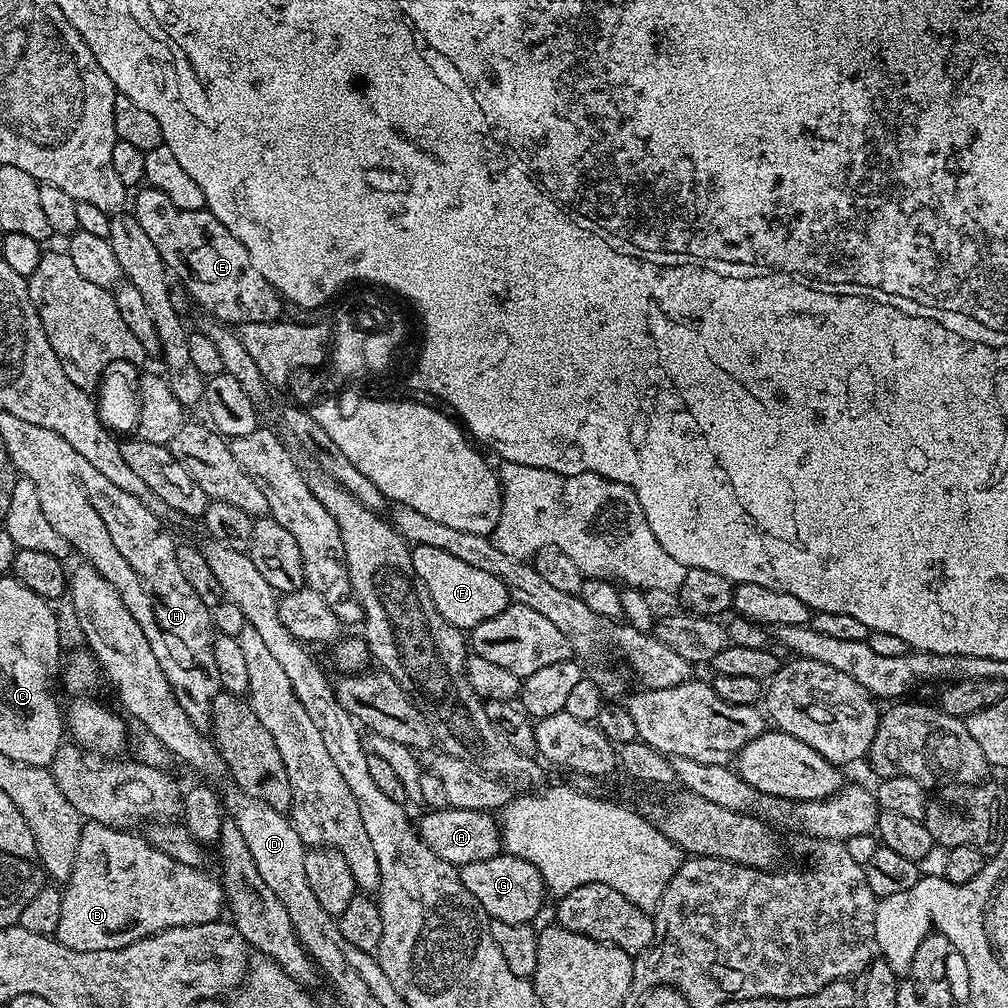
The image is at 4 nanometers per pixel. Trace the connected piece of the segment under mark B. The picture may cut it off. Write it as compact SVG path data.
M88 822L80 829L80 841L78 842L78 850L76 851L76 862L72 867L72 873L68 876L66 883L62 888L60 898L60 913L54 921L54 939L62 946L66 946L70 950L118 950L122 946L130 946L130 942L138 942L147 936L158 934L167 928L177 928L178 926L194 926L195 924L212 924L221 919L226 912L226 901L224 898L223 883L215 875L209 874L207 871L199 868L191 868L190 866L182 866L182 862L178 862L174 858L170 858L170 854L162 854L162 850L158 850L143 835L135 836L135 831L121 830L119 828L108 828L105 824Z

